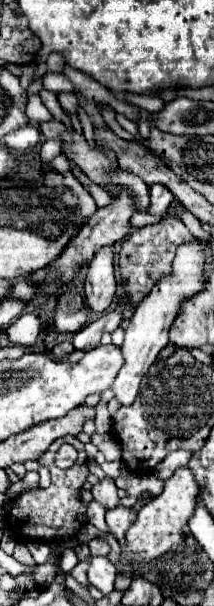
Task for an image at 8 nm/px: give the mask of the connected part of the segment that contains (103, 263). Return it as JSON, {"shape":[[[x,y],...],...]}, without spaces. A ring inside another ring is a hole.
{"shape":[[[102,246],[94,252],[94,258],[88,264],[84,296],[86,304],[94,312],[106,312],[116,296],[116,278],[114,278],[114,246]]]}

